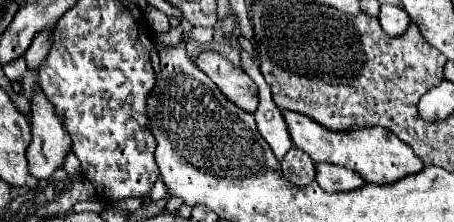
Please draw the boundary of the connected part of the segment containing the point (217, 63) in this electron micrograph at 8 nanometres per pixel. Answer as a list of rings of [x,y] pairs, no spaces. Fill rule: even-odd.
[[[216,51],[200,53],[194,63],[218,85],[218,89],[240,109],[254,113],[258,107],[258,87],[250,79],[250,75],[242,69],[232,65],[230,59]]]

